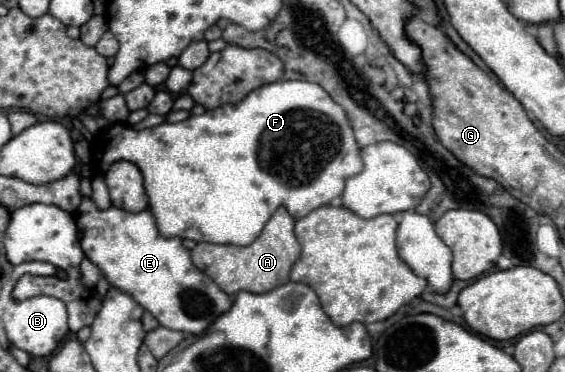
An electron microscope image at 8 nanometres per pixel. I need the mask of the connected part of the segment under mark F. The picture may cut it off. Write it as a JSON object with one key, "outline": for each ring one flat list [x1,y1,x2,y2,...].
{"outline":[[300,79,268,83,248,93,236,105,222,105,202,115,190,115,180,123,162,123,140,131,116,123,96,145,94,163,104,173,108,165,122,159,140,167,150,209,164,237,230,245,250,245,278,207,284,207,294,219,300,219,328,205,334,197,342,195,346,179,362,169,360,147,346,111,318,83]]}

